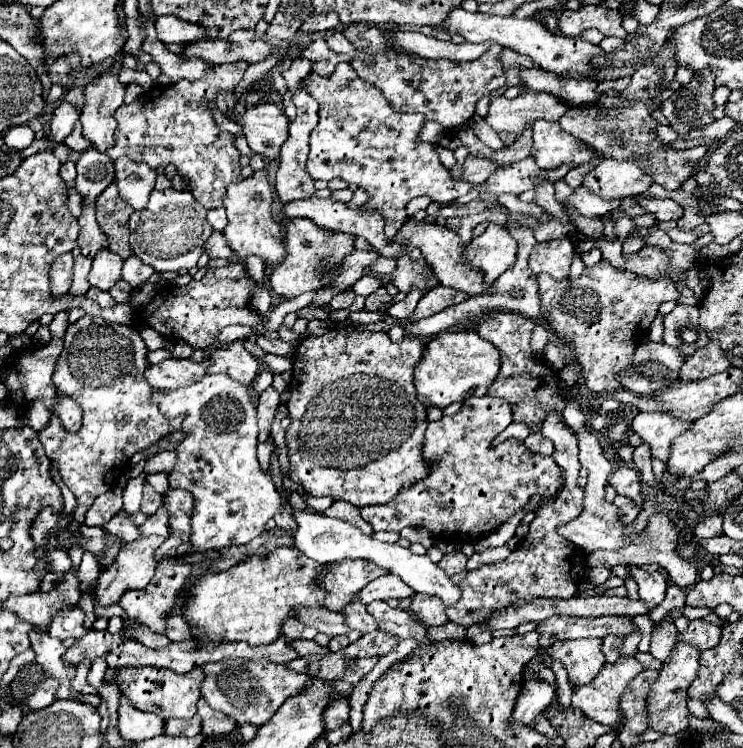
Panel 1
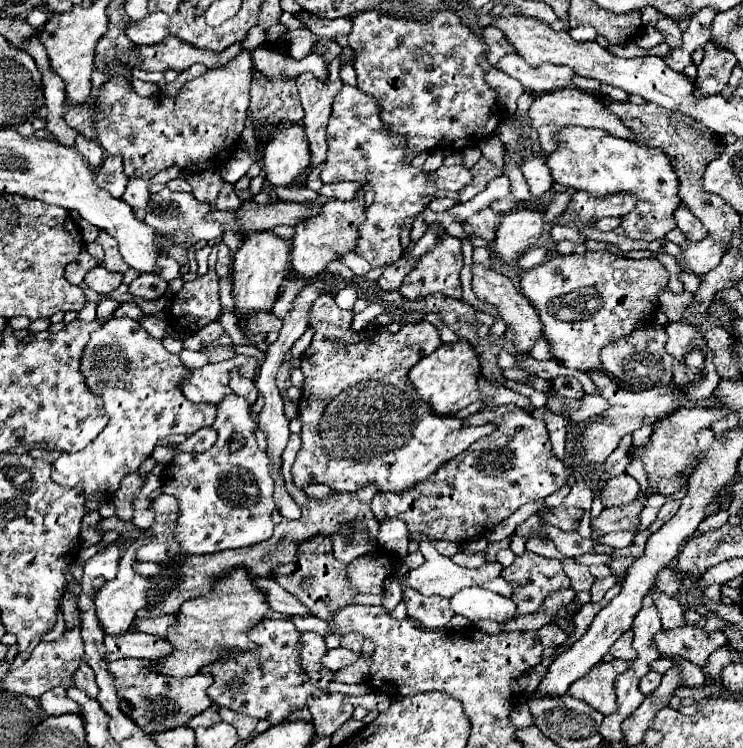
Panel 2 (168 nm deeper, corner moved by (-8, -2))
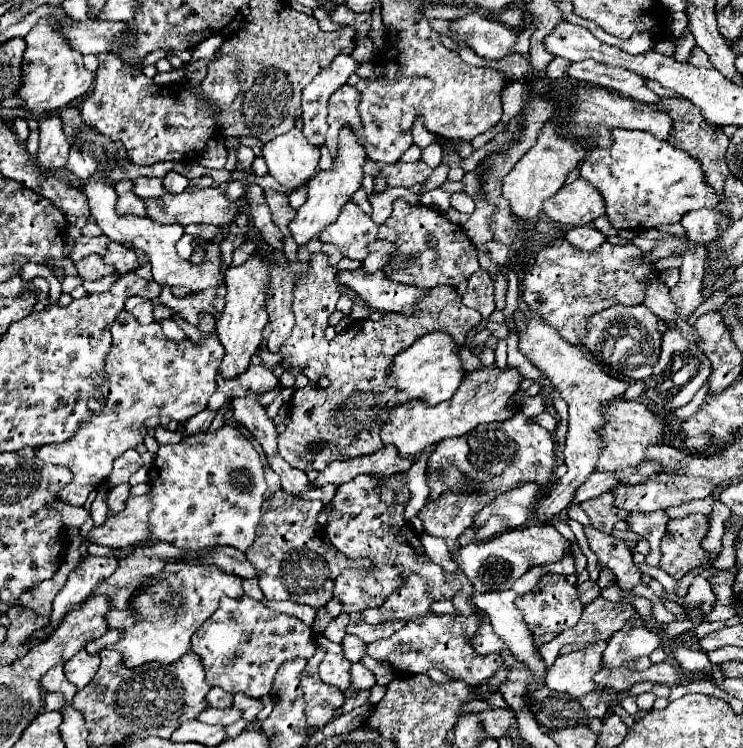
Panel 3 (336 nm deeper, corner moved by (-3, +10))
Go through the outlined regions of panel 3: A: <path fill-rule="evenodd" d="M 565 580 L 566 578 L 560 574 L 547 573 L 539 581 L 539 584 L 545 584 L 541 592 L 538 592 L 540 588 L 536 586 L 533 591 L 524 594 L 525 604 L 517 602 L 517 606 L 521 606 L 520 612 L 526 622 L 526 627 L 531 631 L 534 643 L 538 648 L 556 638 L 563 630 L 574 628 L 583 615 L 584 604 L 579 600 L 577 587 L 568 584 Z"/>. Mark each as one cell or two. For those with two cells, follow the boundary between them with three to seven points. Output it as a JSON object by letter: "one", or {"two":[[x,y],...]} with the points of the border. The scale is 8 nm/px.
{"A":"one"}

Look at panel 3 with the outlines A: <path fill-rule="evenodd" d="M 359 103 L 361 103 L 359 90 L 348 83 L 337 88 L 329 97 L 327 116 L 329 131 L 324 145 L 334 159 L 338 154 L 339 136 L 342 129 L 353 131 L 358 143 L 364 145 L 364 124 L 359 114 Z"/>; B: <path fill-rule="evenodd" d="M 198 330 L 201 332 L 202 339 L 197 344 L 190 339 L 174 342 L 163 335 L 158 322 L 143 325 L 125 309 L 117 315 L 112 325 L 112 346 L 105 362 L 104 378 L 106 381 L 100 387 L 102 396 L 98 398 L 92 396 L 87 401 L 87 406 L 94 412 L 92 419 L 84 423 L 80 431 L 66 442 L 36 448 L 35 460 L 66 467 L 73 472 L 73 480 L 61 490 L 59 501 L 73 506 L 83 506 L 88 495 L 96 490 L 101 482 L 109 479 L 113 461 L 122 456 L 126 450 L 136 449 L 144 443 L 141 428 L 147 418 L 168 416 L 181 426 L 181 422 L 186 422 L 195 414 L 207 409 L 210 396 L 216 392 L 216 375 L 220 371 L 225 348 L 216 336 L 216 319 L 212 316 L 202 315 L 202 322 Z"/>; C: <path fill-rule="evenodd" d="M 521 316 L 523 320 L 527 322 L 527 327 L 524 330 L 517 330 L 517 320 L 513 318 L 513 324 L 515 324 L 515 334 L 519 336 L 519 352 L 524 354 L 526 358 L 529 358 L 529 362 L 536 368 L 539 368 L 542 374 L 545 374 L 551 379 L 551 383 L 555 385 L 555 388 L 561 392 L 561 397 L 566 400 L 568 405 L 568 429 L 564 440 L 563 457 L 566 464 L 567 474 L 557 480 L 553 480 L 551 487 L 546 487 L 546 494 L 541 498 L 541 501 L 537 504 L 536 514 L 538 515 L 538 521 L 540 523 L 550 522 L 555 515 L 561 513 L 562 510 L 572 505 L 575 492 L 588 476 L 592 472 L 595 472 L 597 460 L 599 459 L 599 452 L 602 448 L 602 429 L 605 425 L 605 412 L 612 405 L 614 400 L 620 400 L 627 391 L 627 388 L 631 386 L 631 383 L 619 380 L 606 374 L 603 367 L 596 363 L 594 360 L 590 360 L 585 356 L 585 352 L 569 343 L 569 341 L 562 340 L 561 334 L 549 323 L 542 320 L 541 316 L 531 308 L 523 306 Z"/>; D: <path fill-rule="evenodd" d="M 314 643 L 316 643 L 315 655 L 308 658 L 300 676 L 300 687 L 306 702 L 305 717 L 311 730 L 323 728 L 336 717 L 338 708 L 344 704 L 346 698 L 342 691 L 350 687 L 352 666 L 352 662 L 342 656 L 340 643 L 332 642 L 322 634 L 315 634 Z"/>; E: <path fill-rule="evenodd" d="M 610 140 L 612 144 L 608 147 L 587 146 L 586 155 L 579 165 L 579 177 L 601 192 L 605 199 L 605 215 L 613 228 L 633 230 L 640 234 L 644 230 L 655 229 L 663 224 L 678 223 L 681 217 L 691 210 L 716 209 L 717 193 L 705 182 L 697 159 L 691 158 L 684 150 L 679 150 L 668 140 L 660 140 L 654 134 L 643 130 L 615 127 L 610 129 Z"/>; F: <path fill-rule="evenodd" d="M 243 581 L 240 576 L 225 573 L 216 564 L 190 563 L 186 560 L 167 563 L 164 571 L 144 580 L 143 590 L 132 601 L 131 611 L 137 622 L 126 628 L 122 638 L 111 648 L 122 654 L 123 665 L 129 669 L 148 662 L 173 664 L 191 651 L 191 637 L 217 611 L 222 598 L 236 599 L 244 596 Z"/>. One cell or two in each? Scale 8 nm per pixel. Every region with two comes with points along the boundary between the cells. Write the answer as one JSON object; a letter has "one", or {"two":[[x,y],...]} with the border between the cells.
{"A":"one","B":"one","C":"one","D":{"two":[[316,647],[324,654],[317,666],[319,677],[326,683],[336,685],[341,691]]},"E":"one","F":"one"}

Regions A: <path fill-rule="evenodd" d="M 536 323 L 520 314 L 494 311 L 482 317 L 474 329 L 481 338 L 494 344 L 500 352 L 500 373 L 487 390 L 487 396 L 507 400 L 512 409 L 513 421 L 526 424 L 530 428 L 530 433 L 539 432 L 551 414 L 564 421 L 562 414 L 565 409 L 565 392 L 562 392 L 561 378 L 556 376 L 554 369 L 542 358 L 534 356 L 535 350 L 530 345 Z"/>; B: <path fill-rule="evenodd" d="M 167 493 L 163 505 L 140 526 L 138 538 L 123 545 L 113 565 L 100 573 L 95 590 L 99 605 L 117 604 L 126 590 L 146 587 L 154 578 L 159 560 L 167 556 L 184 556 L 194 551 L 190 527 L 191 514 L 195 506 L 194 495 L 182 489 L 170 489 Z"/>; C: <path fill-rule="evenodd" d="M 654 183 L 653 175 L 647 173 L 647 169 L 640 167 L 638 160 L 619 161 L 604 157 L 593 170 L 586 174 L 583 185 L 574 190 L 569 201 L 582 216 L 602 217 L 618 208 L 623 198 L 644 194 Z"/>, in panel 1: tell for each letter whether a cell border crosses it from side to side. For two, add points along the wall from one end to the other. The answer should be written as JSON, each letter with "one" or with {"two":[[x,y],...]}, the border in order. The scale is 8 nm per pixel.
{"A":"one","B":{"two":[[163,505],[166,506],[169,516],[169,535],[154,551],[157,561]]},"C":{"two":[[583,185],[606,200],[613,200],[615,198],[621,200]]}}

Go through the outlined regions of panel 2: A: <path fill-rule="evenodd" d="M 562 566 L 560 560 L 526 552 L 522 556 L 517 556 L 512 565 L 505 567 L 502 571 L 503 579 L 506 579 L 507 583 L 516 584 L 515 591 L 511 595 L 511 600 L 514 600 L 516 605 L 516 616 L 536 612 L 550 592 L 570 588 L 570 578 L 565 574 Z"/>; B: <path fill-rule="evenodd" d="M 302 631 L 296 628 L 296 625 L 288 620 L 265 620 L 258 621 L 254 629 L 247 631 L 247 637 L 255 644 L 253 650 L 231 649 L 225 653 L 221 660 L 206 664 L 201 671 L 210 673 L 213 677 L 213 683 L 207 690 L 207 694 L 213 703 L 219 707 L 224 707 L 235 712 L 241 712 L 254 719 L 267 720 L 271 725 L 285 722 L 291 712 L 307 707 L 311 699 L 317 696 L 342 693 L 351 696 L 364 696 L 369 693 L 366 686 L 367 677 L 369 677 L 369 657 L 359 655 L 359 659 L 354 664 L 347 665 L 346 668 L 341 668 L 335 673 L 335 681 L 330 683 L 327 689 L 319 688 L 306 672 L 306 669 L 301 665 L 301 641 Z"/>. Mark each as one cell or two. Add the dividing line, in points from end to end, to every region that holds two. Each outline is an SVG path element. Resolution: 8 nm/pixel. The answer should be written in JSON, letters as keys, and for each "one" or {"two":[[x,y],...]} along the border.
{"A":"one","B":{"two":[[334,681],[347,684],[365,682]]}}

